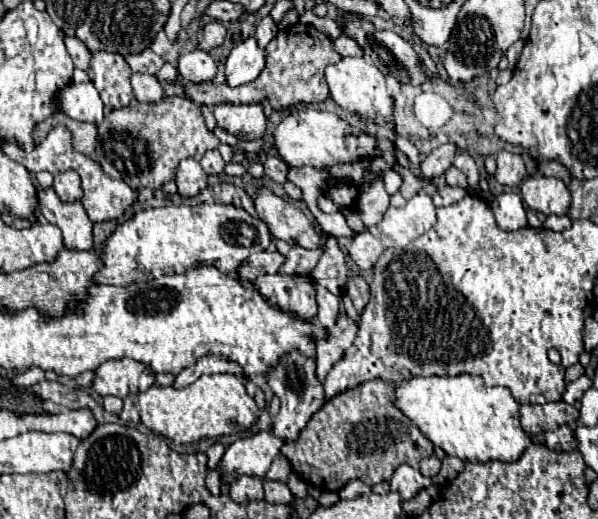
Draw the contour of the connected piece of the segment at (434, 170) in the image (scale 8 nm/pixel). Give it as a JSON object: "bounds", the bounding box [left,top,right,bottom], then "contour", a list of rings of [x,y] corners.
{"bounds":[420,143,456,181],"contour":[[[446,143],[442,147],[434,149],[428,157],[422,159],[422,163],[420,163],[420,177],[430,181],[432,177],[442,175],[452,165],[454,155],[456,155],[456,146],[452,143]]]}

